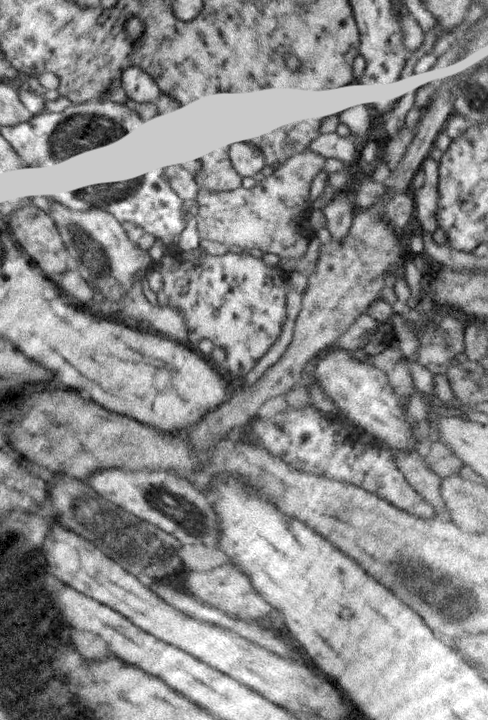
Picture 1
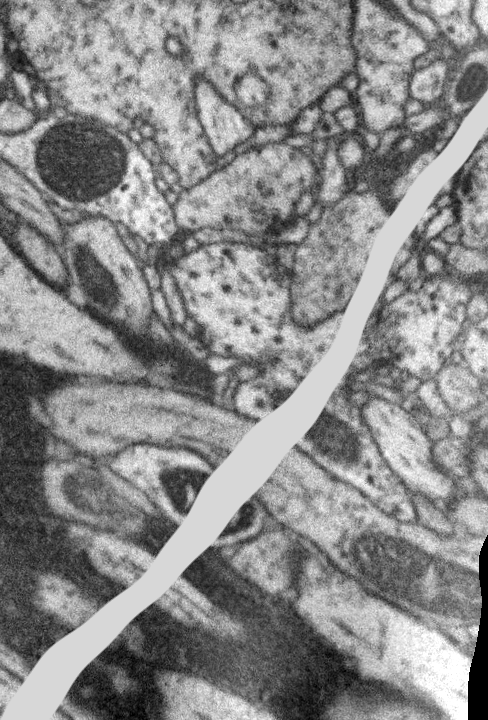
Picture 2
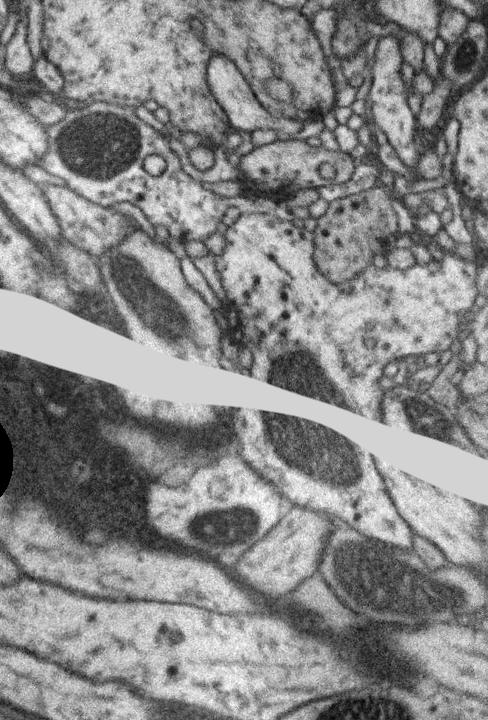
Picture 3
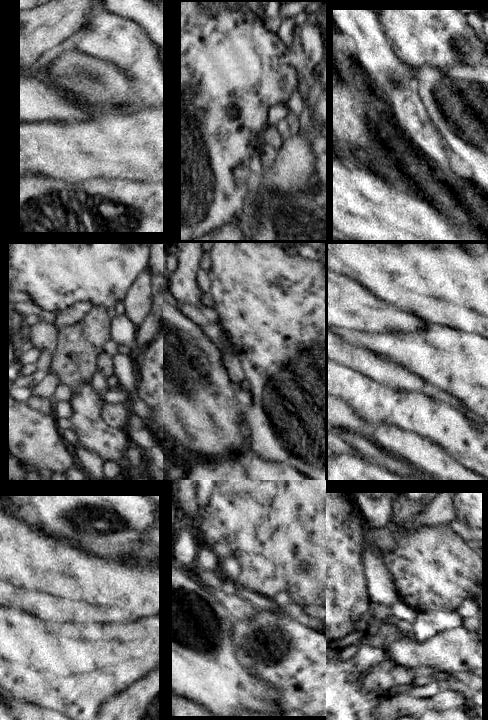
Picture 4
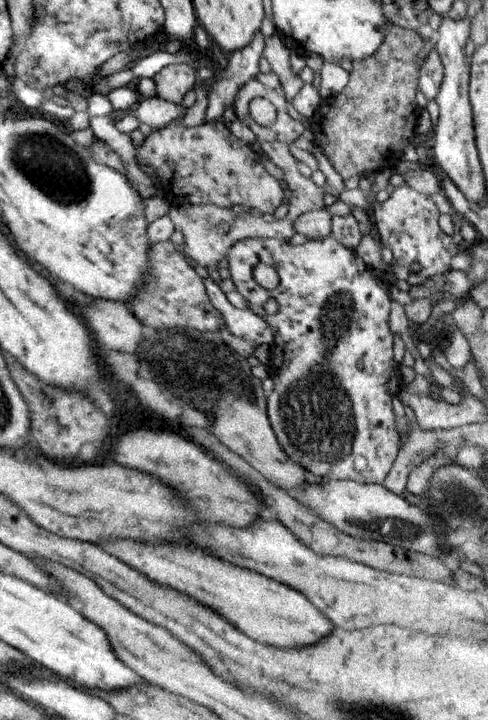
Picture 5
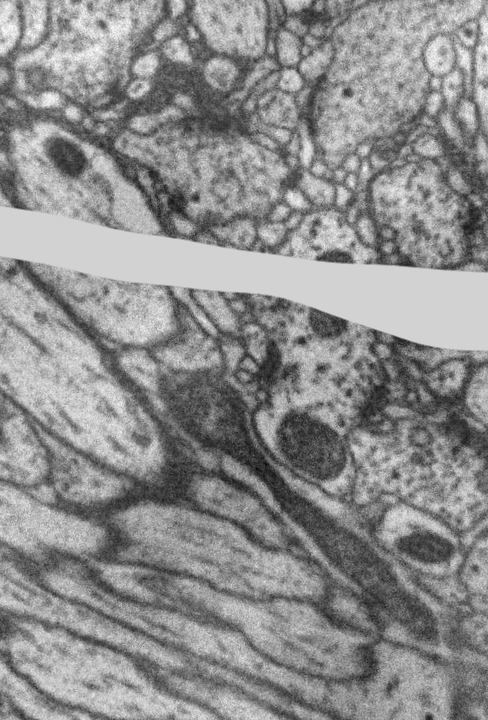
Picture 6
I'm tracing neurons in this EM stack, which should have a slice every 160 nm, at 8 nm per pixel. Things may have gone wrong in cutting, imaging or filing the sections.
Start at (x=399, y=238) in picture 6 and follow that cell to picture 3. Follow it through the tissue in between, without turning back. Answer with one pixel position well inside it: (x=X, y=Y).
(x=388, y=95)

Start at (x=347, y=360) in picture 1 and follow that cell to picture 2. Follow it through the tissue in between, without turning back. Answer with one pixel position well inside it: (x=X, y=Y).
(x=403, y=443)

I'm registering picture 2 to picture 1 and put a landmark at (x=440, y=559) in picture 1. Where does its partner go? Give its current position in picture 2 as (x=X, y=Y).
(x=436, y=557)

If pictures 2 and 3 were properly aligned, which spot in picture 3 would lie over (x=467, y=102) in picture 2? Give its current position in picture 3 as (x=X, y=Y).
(x=461, y=93)

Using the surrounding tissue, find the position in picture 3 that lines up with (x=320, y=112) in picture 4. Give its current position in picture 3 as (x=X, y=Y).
(x=472, y=345)

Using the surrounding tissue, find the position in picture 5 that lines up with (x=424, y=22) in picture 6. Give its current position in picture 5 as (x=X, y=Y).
(x=410, y=49)

